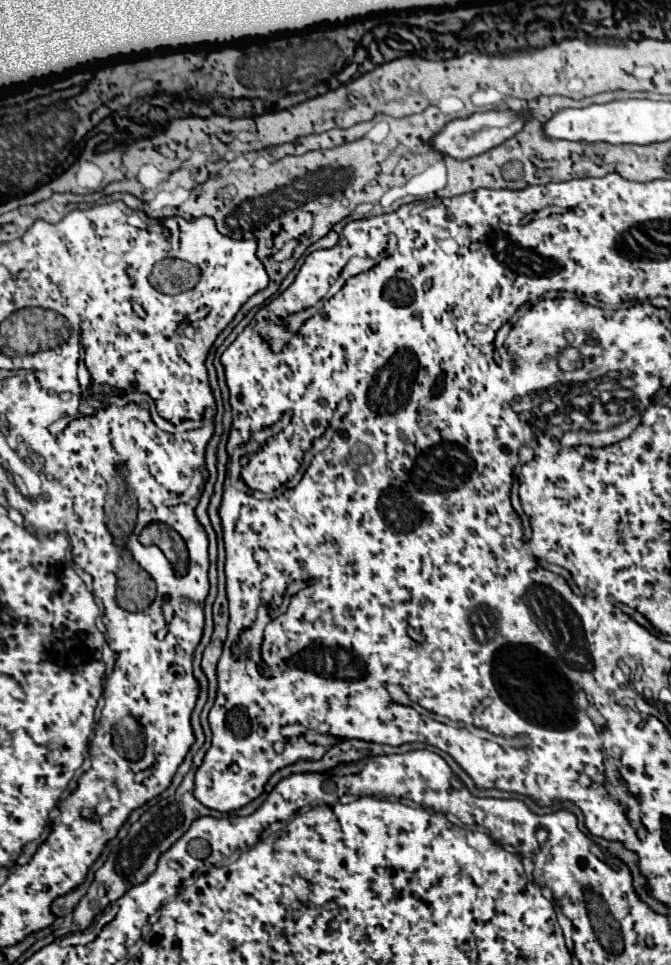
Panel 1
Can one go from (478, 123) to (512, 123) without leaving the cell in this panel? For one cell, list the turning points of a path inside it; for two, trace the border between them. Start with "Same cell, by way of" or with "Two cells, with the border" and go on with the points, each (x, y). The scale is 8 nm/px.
Same cell, by way of (495, 122)

